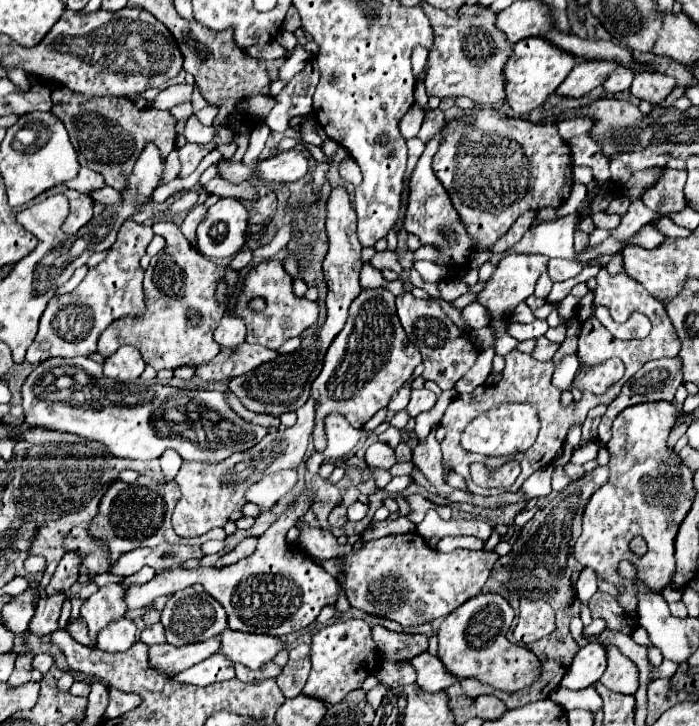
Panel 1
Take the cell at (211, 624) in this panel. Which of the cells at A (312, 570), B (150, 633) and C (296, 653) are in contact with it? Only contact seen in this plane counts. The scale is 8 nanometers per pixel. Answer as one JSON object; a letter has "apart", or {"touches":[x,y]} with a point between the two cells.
{"A":{"touches":[220,605]},"B":{"touches":[164,631]},"C":"apart"}

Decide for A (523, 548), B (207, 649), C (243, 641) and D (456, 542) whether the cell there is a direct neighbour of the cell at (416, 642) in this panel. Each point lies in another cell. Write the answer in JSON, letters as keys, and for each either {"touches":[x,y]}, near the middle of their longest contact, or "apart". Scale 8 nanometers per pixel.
{"A":"apart","B":"apart","C":"apart","D":"apart"}

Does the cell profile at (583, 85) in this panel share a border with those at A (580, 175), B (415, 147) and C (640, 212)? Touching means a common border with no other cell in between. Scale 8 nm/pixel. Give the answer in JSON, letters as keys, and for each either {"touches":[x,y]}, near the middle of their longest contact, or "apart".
{"A":"apart","B":"apart","C":"apart"}

